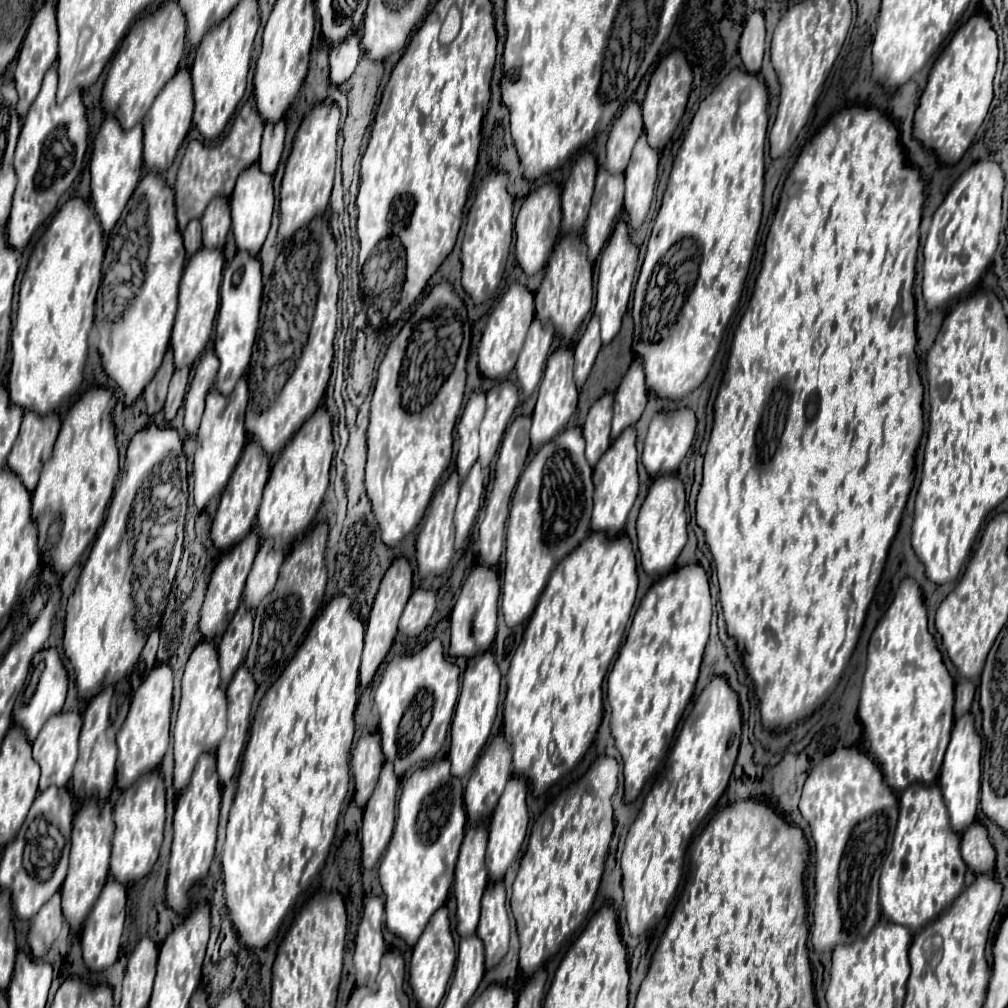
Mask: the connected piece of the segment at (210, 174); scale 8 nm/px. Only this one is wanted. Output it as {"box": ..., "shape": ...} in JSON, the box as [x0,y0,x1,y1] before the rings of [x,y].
{"box":[175,100,261,230],"shape":[[[247,100],[243,108],[237,112],[235,122],[225,136],[225,140],[217,146],[217,150],[211,150],[211,160],[203,168],[179,168],[177,172],[177,184],[175,184],[175,206],[177,206],[177,222],[179,230],[185,230],[187,224],[193,218],[201,218],[207,204],[215,196],[225,196],[231,198],[237,176],[247,170],[249,166],[257,164],[259,160],[259,148],[261,148],[261,116],[257,114],[257,108],[253,100]]]}

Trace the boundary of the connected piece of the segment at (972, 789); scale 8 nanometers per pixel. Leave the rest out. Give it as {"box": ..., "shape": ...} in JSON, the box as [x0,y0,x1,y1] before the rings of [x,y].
{"box":[939,714,983,834],"shape":[[[965,714],[965,718],[957,718],[939,776],[939,784],[945,794],[945,804],[949,808],[951,826],[957,834],[963,834],[977,820],[977,808],[981,796],[981,750],[983,746],[979,734],[975,732],[973,716]]]}

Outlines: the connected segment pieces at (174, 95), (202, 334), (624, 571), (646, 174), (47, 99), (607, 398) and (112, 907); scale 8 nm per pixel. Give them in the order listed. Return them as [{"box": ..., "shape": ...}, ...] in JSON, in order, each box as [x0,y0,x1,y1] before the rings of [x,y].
[{"box":[143,68,193,172],"shape":[[[181,68],[167,82],[165,90],[161,90],[161,94],[157,96],[157,102],[153,102],[153,110],[149,110],[149,118],[145,118],[143,122],[143,130],[147,132],[145,134],[147,136],[147,156],[143,156],[145,168],[165,172],[173,164],[177,150],[183,144],[191,128],[191,118],[193,118],[193,84],[191,84],[189,70]]]},{"box":[171,248,225,368],"shape":[[[201,248],[193,258],[189,258],[185,266],[185,274],[181,278],[181,290],[179,290],[179,310],[177,310],[173,336],[171,336],[171,348],[175,354],[177,368],[191,368],[209,344],[213,322],[219,308],[219,286],[221,286],[223,262],[225,260],[219,250]]]},{"box":[503,534,637,790],"shape":[[[591,534],[565,562],[553,570],[537,610],[529,620],[523,640],[511,660],[507,674],[509,690],[505,698],[505,720],[503,729],[511,742],[513,772],[525,776],[531,786],[543,790],[549,788],[557,778],[571,772],[585,752],[589,750],[603,716],[603,678],[615,658],[625,626],[631,618],[631,610],[637,596],[637,572],[635,554],[627,536],[609,542],[601,534]]]},{"box":[625,134,659,230],"shape":[[[643,134],[625,170],[625,212],[633,230],[637,230],[643,224],[651,208],[653,190],[657,182],[657,166],[659,152],[647,144],[647,138]]]},{"box":[7,66,89,250],"shape":[[[53,66],[49,70],[49,74],[45,74],[45,82],[41,86],[41,92],[39,92],[37,100],[33,102],[29,114],[23,120],[21,136],[19,136],[17,150],[15,150],[15,172],[17,172],[19,182],[17,182],[17,188],[15,188],[13,210],[11,210],[9,224],[7,224],[7,242],[13,250],[25,248],[29,244],[33,232],[43,224],[45,218],[49,218],[53,214],[53,210],[59,204],[59,198],[65,194],[65,190],[73,184],[73,180],[81,172],[83,158],[85,158],[85,152],[87,152],[89,124],[87,124],[87,112],[85,112],[85,106],[83,106],[83,100],[81,100],[81,92],[71,94],[63,104],[57,104],[55,92],[57,92],[57,66]]]},{"box":[583,394,613,466],"shape":[[[605,394],[591,406],[587,414],[587,422],[583,426],[583,436],[587,442],[585,456],[591,466],[595,466],[611,446],[611,438],[609,438],[611,418],[613,418],[613,394]]]},{"box":[81,880,127,972],"shape":[[[109,880],[95,902],[89,918],[83,924],[81,934],[81,948],[83,948],[83,960],[89,970],[101,972],[109,968],[117,958],[121,950],[121,936],[123,936],[123,924],[125,924],[125,906],[127,906],[127,890],[115,880]]]}]

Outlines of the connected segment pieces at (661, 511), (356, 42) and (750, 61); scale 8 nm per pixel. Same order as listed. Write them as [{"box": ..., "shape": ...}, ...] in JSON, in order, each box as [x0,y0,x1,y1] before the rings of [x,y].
[{"box":[637,474,689,578],"shape":[[[677,474],[661,476],[651,484],[649,494],[647,494],[647,498],[639,510],[639,518],[637,518],[637,538],[639,538],[639,550],[641,550],[641,564],[649,576],[663,578],[663,574],[669,574],[675,570],[677,558],[679,558],[683,546],[687,544],[689,520],[685,514],[685,506],[687,506],[685,486],[677,478]]]},{"box":[329,34,363,86],"shape":[[[351,34],[345,42],[339,42],[337,46],[333,46],[329,56],[331,84],[341,86],[343,82],[347,82],[353,76],[361,56],[363,56],[363,50],[361,50],[359,34]]]},{"box":[739,10,765,74],"shape":[[[759,10],[747,16],[745,30],[739,42],[739,54],[749,74],[757,74],[761,70],[765,56],[765,20]]]}]

